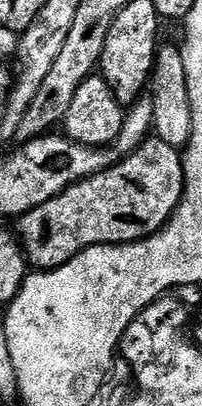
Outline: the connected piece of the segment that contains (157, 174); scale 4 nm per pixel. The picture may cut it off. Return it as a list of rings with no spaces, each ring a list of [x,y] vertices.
[[[147,138],[139,148],[125,157],[121,163],[81,180],[56,198],[36,206],[36,210],[26,212],[17,221],[17,235],[29,263],[38,270],[49,270],[64,266],[84,250],[101,244],[134,244],[156,235],[174,219],[174,211],[186,194],[186,165],[181,151],[168,142],[157,138]]]

